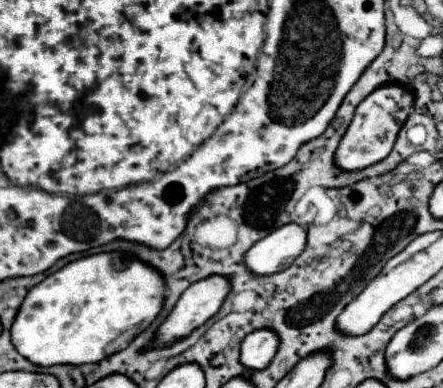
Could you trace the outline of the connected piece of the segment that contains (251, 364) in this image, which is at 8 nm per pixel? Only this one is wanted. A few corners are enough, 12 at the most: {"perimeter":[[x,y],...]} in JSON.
{"perimeter":[[270,328],[242,340],[240,362],[262,370],[276,356],[280,336]]}

